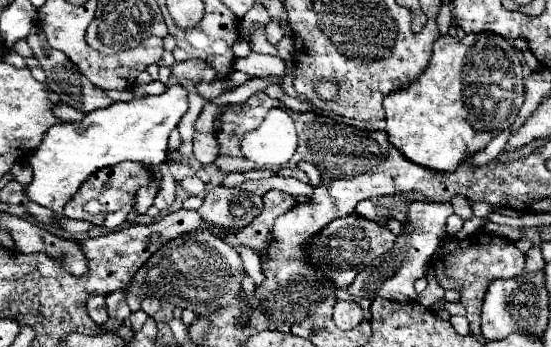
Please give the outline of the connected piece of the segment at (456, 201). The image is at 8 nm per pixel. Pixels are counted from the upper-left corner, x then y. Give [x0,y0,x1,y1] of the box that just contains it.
[452,195,472,219]

